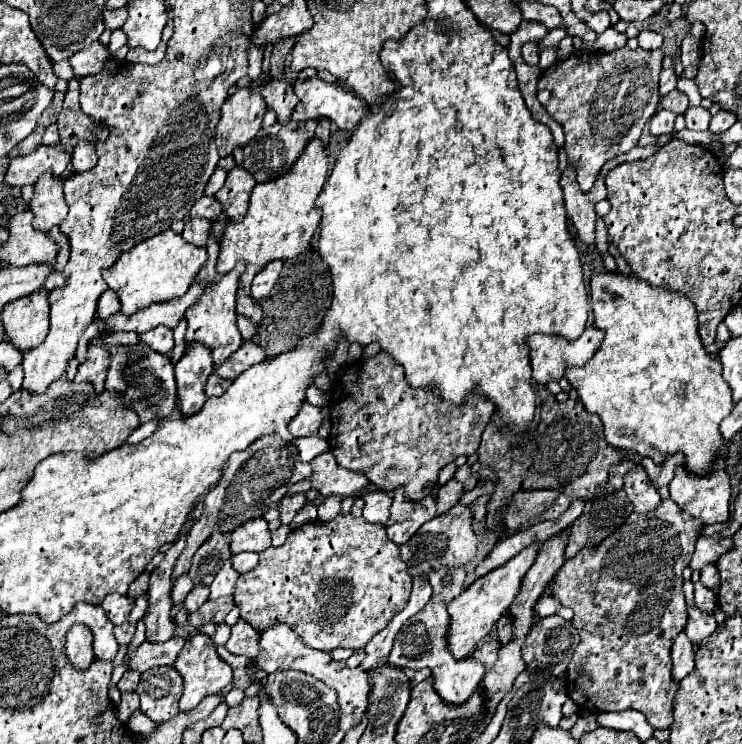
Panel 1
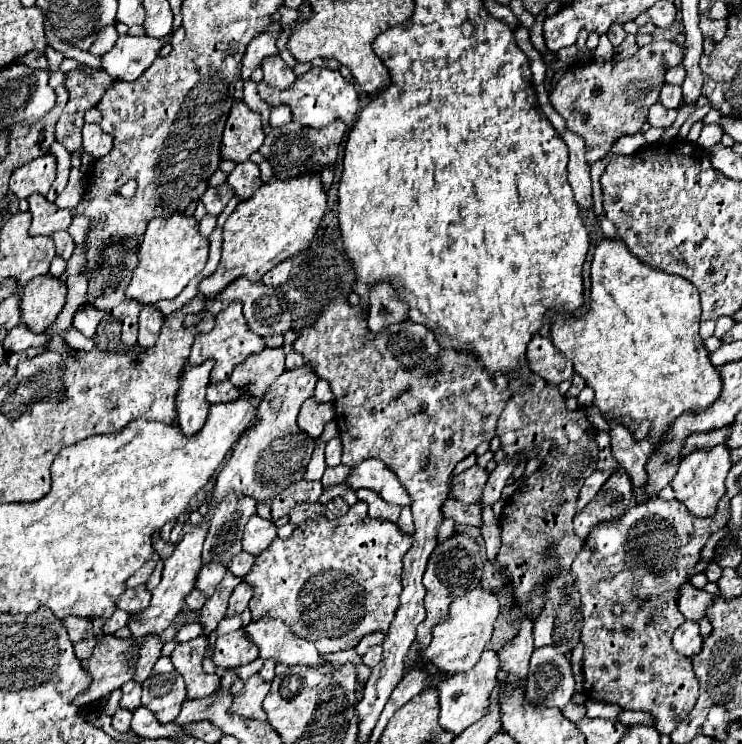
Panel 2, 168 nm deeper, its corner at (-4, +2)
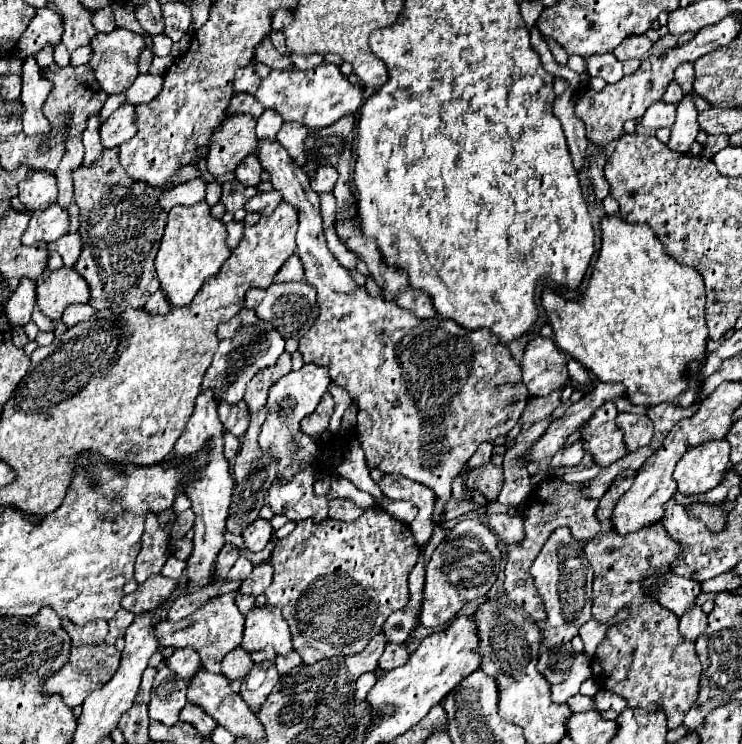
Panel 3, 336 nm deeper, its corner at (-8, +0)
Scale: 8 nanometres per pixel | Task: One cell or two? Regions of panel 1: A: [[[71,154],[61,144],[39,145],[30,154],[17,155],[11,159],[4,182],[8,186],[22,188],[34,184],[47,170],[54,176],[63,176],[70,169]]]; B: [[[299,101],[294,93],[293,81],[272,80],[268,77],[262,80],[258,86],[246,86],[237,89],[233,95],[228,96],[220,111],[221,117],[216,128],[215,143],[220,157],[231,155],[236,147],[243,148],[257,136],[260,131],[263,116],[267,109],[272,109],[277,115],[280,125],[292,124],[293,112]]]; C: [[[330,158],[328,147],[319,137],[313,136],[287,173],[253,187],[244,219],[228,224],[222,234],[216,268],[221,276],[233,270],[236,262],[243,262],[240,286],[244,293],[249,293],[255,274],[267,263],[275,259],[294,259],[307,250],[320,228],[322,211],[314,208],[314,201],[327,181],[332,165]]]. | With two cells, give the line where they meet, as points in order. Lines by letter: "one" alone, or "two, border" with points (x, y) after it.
A: one
B: two, border (271, 79), (260, 91), (262, 99), (268, 108)
C: one

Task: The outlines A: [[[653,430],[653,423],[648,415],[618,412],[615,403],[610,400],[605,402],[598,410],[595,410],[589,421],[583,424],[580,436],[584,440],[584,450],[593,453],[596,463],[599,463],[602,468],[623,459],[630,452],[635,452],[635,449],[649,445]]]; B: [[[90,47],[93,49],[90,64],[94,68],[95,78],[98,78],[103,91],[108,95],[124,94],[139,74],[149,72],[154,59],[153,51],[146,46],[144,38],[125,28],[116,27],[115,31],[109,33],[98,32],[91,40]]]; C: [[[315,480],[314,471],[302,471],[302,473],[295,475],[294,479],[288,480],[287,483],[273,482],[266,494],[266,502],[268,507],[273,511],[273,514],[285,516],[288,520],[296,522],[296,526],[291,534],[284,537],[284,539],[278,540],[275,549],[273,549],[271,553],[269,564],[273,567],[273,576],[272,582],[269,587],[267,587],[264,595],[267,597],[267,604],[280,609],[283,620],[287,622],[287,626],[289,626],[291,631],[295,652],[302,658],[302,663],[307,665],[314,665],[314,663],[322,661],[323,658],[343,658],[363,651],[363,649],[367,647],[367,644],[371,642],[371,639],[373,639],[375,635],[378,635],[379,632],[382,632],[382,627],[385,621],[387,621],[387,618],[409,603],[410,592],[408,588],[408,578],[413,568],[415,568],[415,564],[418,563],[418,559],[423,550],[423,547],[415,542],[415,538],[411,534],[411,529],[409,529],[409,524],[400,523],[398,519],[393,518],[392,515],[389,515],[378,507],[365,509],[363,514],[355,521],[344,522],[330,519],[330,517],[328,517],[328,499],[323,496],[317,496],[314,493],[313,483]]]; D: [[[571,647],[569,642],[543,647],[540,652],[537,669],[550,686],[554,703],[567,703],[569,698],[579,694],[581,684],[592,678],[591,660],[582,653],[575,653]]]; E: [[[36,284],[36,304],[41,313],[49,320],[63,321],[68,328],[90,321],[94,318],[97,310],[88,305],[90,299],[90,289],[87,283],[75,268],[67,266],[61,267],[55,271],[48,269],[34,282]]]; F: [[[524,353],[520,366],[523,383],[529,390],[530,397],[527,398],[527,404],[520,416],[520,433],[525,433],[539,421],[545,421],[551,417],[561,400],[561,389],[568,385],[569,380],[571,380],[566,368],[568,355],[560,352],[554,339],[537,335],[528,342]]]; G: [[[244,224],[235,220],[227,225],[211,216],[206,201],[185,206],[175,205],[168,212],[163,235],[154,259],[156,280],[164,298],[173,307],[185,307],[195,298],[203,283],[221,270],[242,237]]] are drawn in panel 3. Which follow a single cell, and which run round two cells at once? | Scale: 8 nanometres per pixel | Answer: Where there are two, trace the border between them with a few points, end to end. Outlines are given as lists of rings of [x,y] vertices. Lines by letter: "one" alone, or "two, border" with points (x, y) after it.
A: two, border (618, 412), (615, 422), (622, 430), (623, 442), (630, 451)
B: two, border (146, 46), (137, 57), (137, 71), (139, 73)
C: two, border (327, 517), (322, 518), (318, 522), (310, 518), (296, 522)
D: one
E: two, border (87, 303), (78, 303), (70, 306), (61, 315), (61, 319)
F: two, border (560, 390), (555, 388), (543, 395), (530, 396)
G: two, border (226, 225), (225, 243), (232, 249)

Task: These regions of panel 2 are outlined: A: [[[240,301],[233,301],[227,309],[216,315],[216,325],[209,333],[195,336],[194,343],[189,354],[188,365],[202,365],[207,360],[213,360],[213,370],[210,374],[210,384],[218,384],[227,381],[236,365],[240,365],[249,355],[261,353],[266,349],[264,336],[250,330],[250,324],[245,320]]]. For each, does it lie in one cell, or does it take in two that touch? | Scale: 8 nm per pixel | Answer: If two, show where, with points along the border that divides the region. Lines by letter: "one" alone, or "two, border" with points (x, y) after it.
A: one

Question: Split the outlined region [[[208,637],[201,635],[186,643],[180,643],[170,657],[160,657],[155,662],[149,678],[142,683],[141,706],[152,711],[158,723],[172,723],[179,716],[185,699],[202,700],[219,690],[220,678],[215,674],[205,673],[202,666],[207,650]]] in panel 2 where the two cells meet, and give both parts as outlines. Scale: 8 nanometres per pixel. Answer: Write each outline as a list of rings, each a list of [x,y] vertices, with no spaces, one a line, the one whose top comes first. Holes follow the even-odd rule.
[[[201,635],[186,643],[180,643],[170,655],[175,669],[183,676],[188,699],[202,700],[219,690],[220,678],[203,670],[202,661],[207,646],[208,637]]]
[[[170,657],[155,662],[149,678],[142,683],[141,706],[152,711],[158,723],[172,723],[187,698],[183,676]]]

